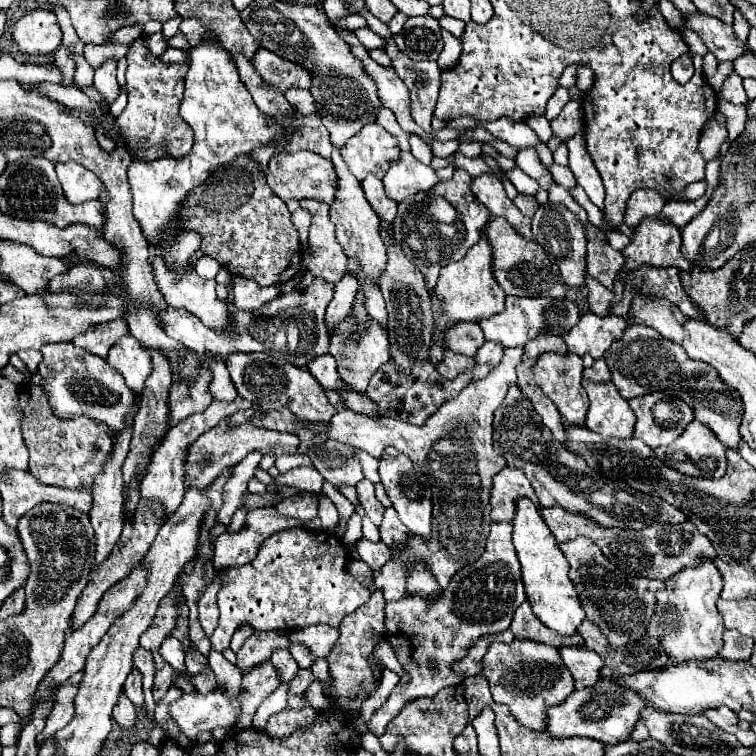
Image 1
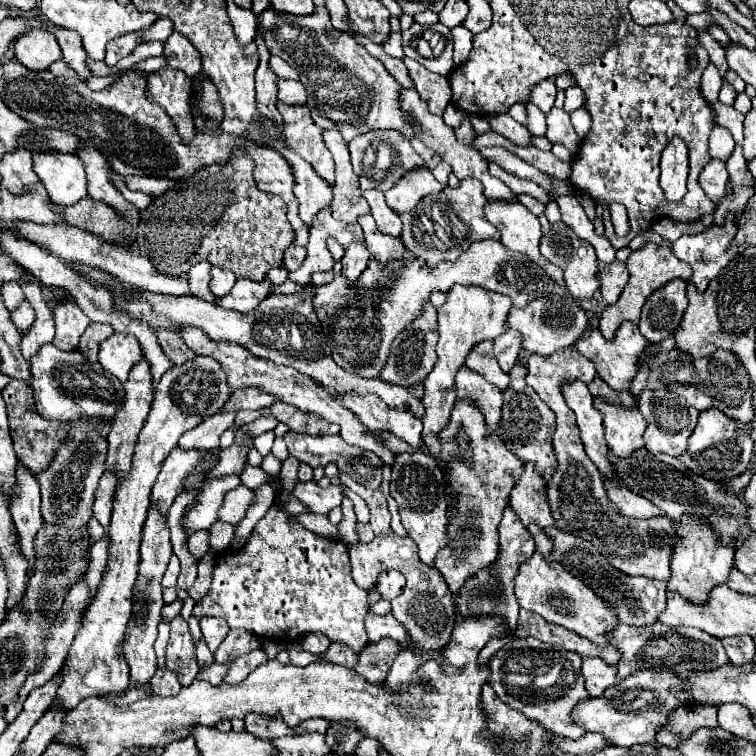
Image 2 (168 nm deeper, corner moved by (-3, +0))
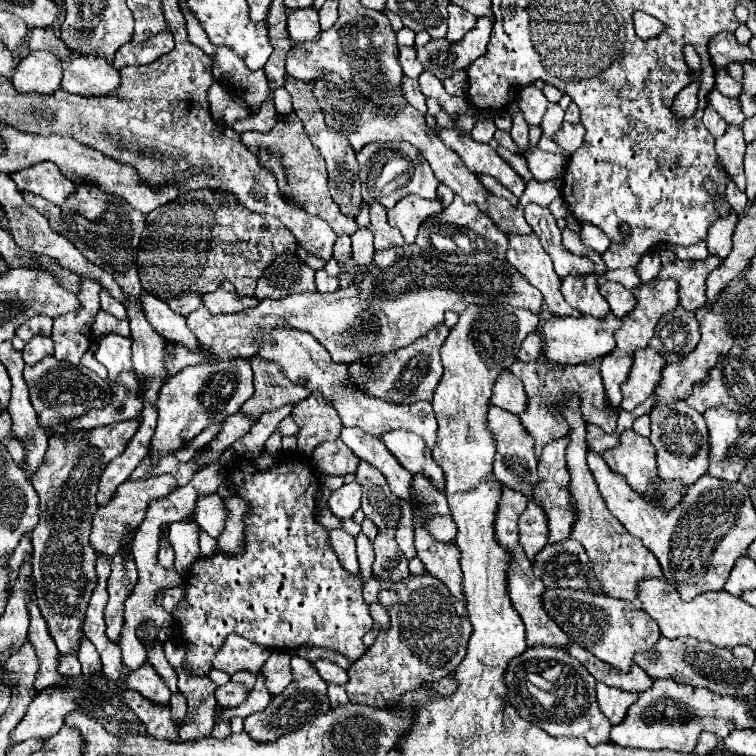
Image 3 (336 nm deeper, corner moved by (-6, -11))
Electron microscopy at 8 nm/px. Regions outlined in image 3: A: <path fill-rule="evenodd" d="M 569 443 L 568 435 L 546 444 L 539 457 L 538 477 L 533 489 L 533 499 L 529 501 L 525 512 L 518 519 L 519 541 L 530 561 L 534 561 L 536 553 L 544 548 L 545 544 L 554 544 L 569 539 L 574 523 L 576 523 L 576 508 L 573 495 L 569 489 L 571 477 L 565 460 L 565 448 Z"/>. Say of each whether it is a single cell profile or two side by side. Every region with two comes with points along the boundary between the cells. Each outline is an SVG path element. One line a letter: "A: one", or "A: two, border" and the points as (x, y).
A: two, border (533, 498), (546, 517), (548, 542)

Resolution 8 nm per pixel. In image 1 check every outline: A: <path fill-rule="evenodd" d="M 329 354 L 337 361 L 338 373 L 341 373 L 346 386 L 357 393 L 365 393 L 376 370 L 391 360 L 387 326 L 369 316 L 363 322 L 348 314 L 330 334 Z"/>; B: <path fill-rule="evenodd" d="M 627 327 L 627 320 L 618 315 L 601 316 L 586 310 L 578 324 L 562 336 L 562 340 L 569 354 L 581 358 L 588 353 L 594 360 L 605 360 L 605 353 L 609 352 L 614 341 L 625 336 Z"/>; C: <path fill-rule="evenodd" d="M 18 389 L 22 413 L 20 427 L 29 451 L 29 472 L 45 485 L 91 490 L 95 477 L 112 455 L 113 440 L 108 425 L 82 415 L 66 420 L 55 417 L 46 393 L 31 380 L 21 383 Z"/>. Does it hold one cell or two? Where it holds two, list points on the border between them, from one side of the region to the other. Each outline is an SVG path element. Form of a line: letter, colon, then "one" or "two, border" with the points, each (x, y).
A: one
B: one
C: one

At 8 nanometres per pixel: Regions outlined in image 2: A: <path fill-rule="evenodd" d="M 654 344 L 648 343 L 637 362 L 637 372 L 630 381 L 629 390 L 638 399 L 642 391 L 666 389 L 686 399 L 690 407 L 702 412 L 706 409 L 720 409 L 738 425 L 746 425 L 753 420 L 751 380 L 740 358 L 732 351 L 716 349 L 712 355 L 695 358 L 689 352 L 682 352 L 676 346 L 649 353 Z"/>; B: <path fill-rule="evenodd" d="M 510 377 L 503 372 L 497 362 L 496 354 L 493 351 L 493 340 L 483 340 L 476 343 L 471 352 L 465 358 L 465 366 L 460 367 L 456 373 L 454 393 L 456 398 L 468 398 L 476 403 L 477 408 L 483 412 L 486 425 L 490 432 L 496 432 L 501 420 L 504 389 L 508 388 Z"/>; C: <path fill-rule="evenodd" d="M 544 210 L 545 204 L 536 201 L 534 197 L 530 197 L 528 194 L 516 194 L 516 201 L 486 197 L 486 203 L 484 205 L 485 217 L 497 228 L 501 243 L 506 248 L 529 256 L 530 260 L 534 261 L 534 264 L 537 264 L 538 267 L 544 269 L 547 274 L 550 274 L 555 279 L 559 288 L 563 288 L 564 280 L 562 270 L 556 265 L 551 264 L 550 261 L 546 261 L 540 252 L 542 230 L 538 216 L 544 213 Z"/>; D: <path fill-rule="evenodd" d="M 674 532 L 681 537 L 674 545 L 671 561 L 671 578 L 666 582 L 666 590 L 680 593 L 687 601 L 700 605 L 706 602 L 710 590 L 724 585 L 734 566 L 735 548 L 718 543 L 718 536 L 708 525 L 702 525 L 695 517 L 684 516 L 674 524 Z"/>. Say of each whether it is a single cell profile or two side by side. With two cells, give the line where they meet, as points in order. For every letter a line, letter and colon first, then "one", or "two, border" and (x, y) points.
A: one
B: two, border (465, 366), (477, 371), (501, 392)
C: two, border (516, 199), (526, 207), (537, 216)
D: one

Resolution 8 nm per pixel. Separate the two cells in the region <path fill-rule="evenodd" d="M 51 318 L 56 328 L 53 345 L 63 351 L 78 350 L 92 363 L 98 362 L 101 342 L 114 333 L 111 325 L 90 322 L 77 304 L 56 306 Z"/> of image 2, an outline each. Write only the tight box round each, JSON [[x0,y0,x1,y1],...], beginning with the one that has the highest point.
[[51,303,89,351],[78,322,114,362]]

